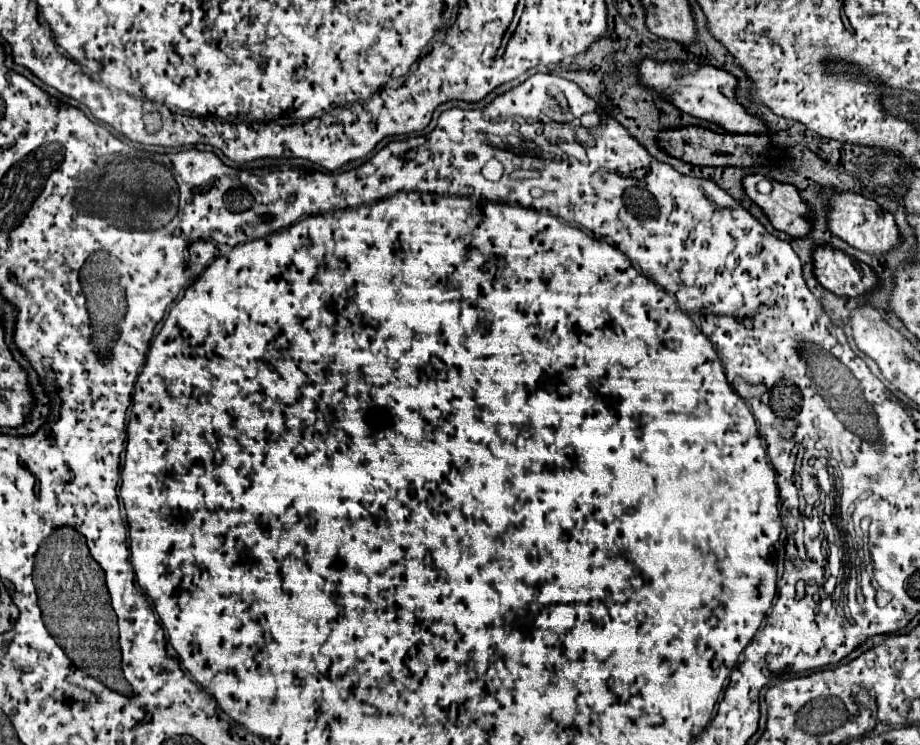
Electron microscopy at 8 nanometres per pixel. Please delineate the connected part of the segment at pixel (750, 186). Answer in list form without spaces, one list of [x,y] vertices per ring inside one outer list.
[[[762,174],[744,176],[742,186],[748,198],[762,208],[762,212],[768,216],[770,224],[786,232],[794,238],[802,238],[810,232],[810,210],[804,204],[804,200],[798,196],[796,188],[790,188],[790,184],[772,184],[770,194],[760,194],[756,190],[756,184],[762,180]]]

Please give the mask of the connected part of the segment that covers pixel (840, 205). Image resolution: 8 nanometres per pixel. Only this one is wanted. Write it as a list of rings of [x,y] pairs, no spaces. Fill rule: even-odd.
[[[840,192],[840,194],[832,196],[830,204],[828,204],[828,212],[826,212],[826,222],[834,236],[842,238],[852,248],[858,248],[868,254],[886,254],[900,242],[898,226],[896,226],[892,214],[886,212],[884,208],[880,208],[874,200],[864,198],[856,192]]]

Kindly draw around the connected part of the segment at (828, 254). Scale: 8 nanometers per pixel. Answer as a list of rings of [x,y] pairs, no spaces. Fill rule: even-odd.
[[[820,244],[812,254],[814,276],[826,290],[838,296],[864,296],[876,286],[876,274],[872,268],[850,258],[842,250]]]

